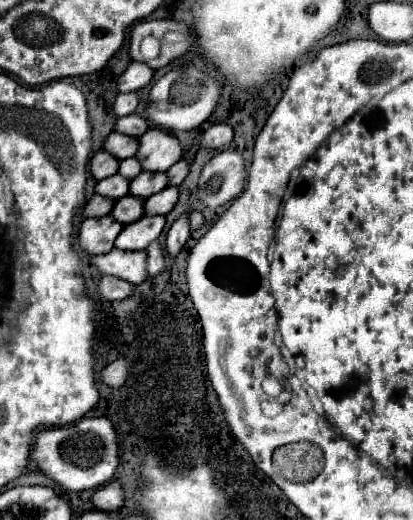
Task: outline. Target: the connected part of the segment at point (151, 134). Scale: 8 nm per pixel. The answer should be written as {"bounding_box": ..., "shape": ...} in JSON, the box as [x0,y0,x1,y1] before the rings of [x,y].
{"bounding_box":[134,128,182,172],"shape":[[[148,128],[138,138],[138,152],[134,158],[140,160],[142,170],[166,172],[182,158],[182,146],[170,132],[162,128]]]}

